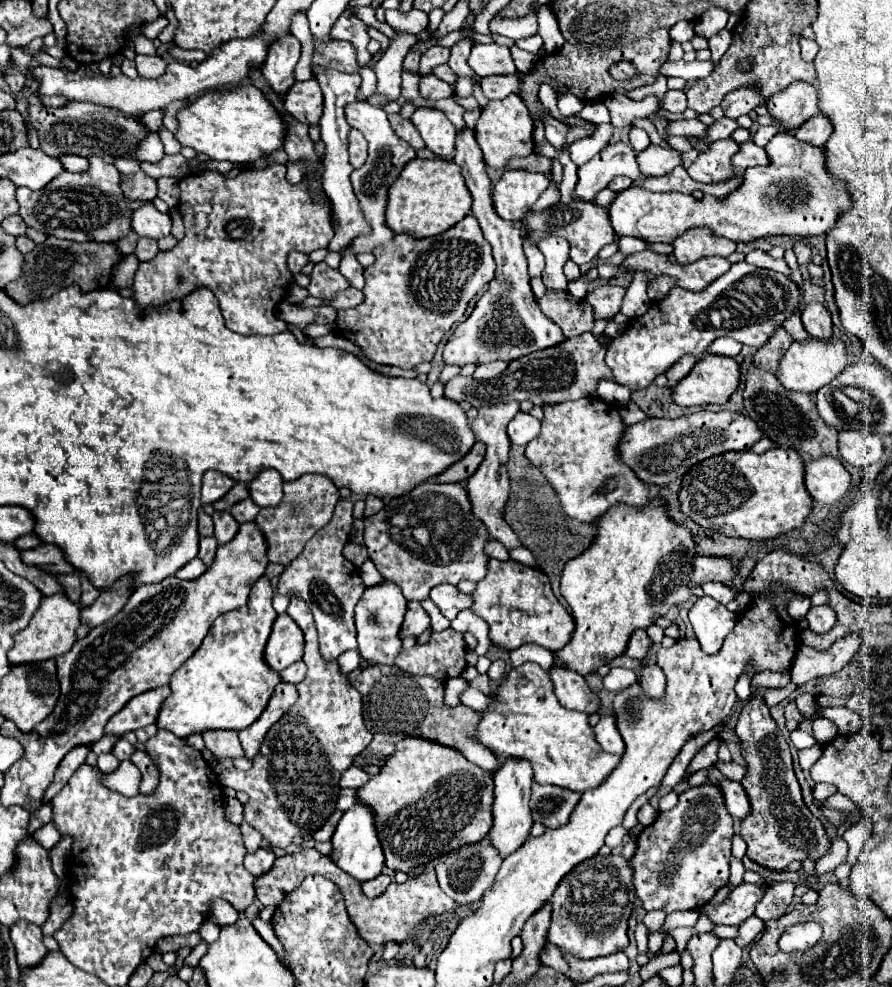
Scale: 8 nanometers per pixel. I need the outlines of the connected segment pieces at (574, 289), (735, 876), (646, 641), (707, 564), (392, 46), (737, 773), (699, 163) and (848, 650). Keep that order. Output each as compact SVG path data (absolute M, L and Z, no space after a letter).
M590 270L586 278L582 276L582 278L578 278L576 282L570 282L570 284L568 284L568 292L570 292L574 298L582 300L582 298L586 296L586 286L588 286L588 282L592 282L592 280L594 280L594 276L596 276L596 272L594 272L594 270Z
M730 858L730 886L734 888L734 886L738 886L740 882L742 882L742 874L744 874L744 866L742 866L742 862L738 860L738 858Z
M636 630L628 642L626 654L632 658L646 658L650 646L652 646L652 640L648 638L648 634L644 630Z
M696 556L692 562L692 580L688 582L688 588L700 586L708 580L732 584L732 578L736 578L736 564L732 564L726 558L718 556Z
M396 30L396 36L390 38L388 48L384 50L382 58L378 60L378 64L374 66L376 72L376 92L374 94L382 94L386 96L386 104L398 100L400 96L400 74L402 74L402 62L406 52L418 42L418 36Z
M716 760L714 766L716 766L726 778L730 778L730 780L740 782L740 780L744 778L744 766L740 766L740 764L736 764L736 762L722 762L722 760Z
M732 138L712 142L708 150L700 152L700 156L688 168L690 178L698 182L722 182L732 178L736 172L730 164L730 158L736 152L738 152L738 144Z
M850 634L840 638L824 652L814 650L810 646L802 646L796 654L796 666L792 666L792 682L804 686L814 678L830 676L842 670L850 662L854 652L860 648L860 644L862 644L862 636Z

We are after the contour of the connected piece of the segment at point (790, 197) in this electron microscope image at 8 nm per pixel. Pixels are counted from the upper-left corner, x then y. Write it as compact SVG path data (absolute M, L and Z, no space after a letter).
M790 132L776 134L766 146L768 164L748 168L742 186L726 200L704 196L696 200L678 192L648 192L640 186L630 186L618 192L608 206L610 224L616 236L634 236L646 242L674 242L688 228L706 226L718 236L734 242L752 242L762 236L818 236L834 228L842 208L848 208L850 198L844 184L832 180L826 172L822 148L798 142Z

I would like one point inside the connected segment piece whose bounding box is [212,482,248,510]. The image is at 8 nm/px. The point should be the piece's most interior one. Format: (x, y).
(238, 492)

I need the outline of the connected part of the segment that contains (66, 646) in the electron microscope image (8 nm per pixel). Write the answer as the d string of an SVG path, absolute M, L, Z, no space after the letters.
M58 592L56 596L46 596L40 600L40 608L34 612L28 628L16 632L12 650L8 650L8 660L12 664L22 662L42 662L66 654L76 642L76 628L80 626L80 608L66 594Z

